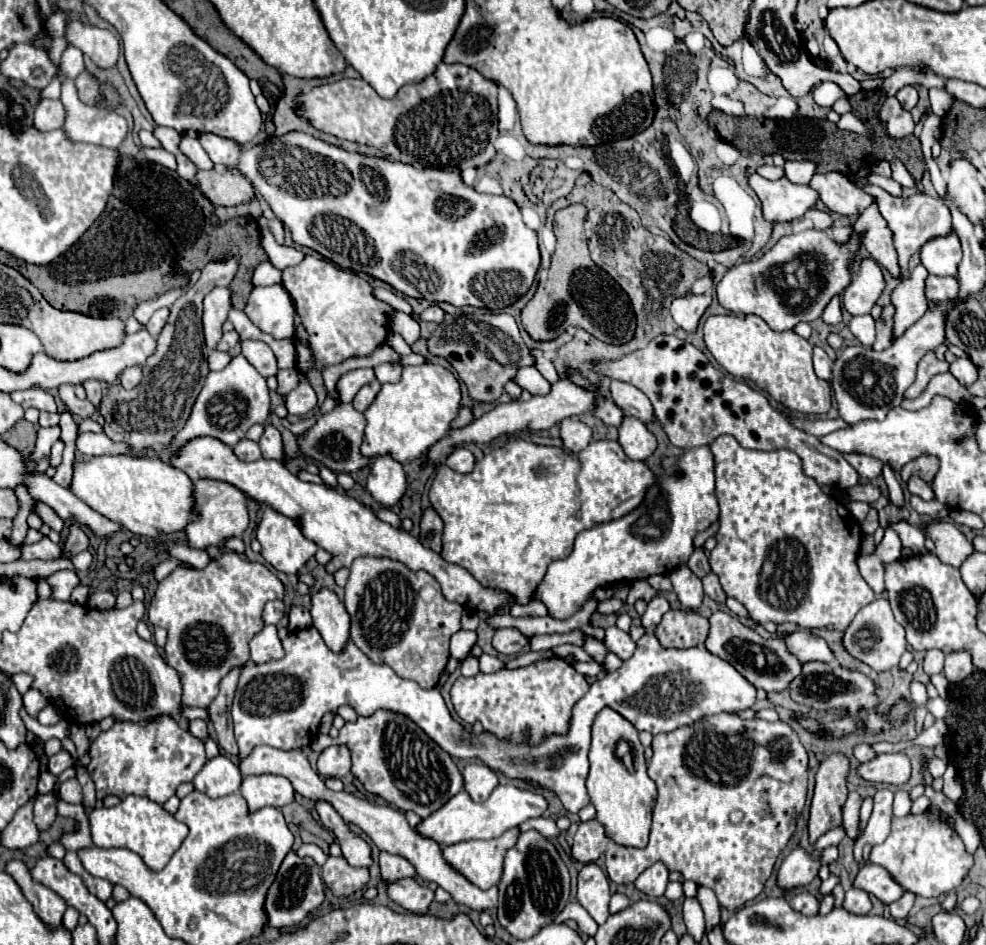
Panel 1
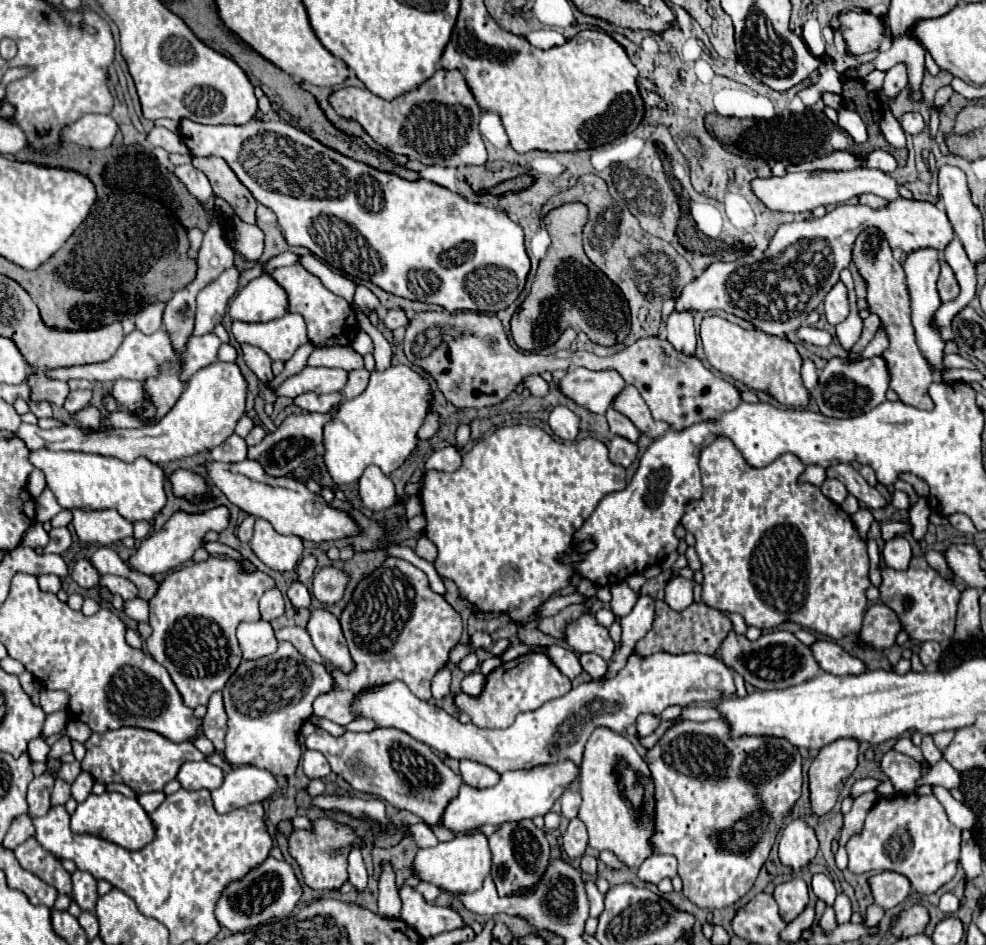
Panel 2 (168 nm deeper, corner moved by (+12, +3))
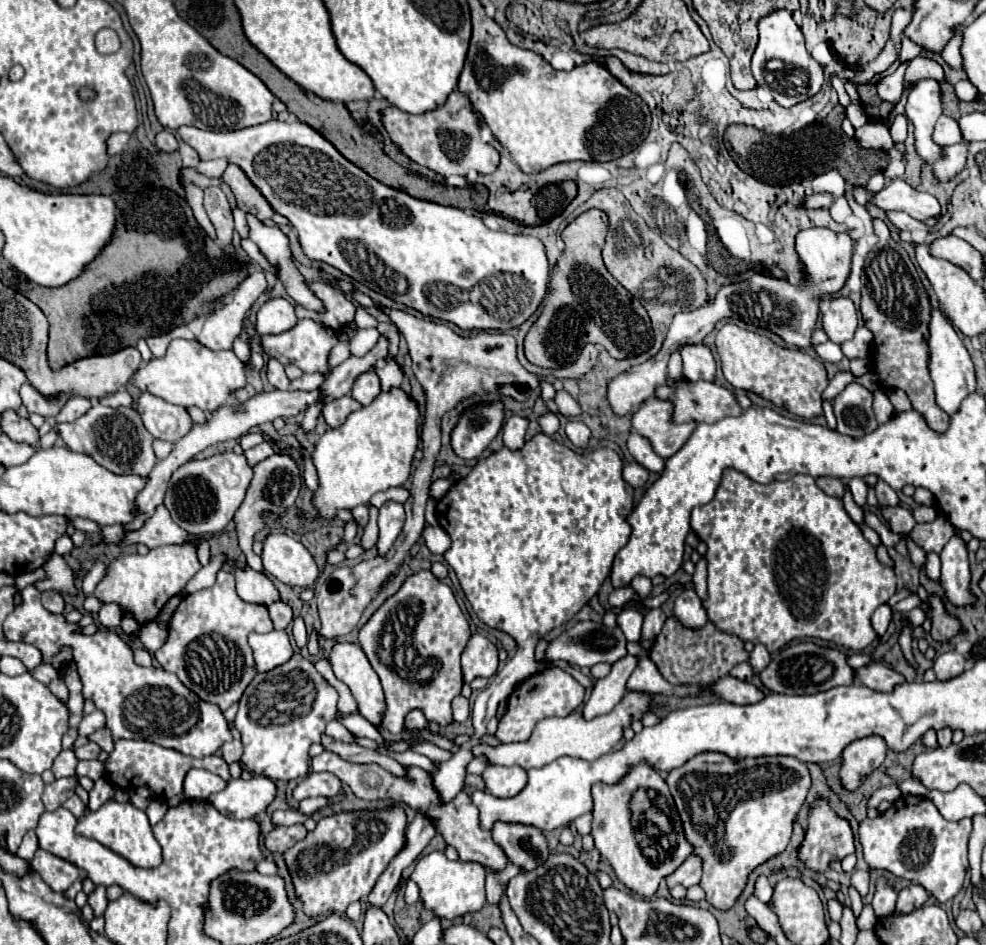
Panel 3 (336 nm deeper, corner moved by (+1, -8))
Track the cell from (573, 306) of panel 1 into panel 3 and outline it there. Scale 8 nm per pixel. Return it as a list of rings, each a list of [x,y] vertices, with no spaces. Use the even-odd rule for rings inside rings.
[[[587,210],[575,218],[561,234],[565,250],[551,274],[543,312],[525,336],[525,356],[541,368],[563,368],[573,364],[579,348],[587,342],[601,344],[613,358],[631,358],[653,346],[653,330],[647,310],[627,292],[605,268],[601,250],[609,218],[603,210]]]

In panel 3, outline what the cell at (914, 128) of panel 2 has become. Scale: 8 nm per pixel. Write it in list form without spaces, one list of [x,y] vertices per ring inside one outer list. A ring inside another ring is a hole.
[[[941,116],[937,120],[937,126],[935,126],[935,132],[933,132],[933,140],[937,144],[955,144],[955,142],[961,142],[963,140],[963,134],[961,134],[961,128],[957,124],[957,120],[949,118],[949,116]]]

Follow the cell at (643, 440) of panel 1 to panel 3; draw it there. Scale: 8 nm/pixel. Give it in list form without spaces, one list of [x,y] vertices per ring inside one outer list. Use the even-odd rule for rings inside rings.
[[[629,462],[629,464],[623,466],[623,478],[629,486],[641,488],[641,486],[645,486],[645,482],[649,478],[649,472],[643,466],[639,466],[637,462]]]

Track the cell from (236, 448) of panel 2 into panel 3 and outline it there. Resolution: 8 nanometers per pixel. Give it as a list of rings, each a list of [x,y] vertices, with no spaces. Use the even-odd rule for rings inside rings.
[[[223,452],[211,458],[191,460],[173,472],[165,494],[165,508],[173,522],[189,534],[221,534],[241,506],[251,476],[253,470],[243,454]]]

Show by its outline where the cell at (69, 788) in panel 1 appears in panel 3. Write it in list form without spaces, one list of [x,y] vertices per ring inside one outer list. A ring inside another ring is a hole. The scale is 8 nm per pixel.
[[[75,794],[75,796],[71,796],[65,804],[63,804],[73,816],[77,816],[77,818],[81,818],[83,816],[83,812],[85,812],[85,804],[79,800],[79,796]]]

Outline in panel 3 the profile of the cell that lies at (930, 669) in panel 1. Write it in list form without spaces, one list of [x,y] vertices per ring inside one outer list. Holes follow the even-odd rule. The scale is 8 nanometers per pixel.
[[[945,652],[941,656],[935,658],[935,674],[939,680],[951,680],[955,676],[959,676],[961,672],[965,672],[965,656],[959,654],[959,652]]]

